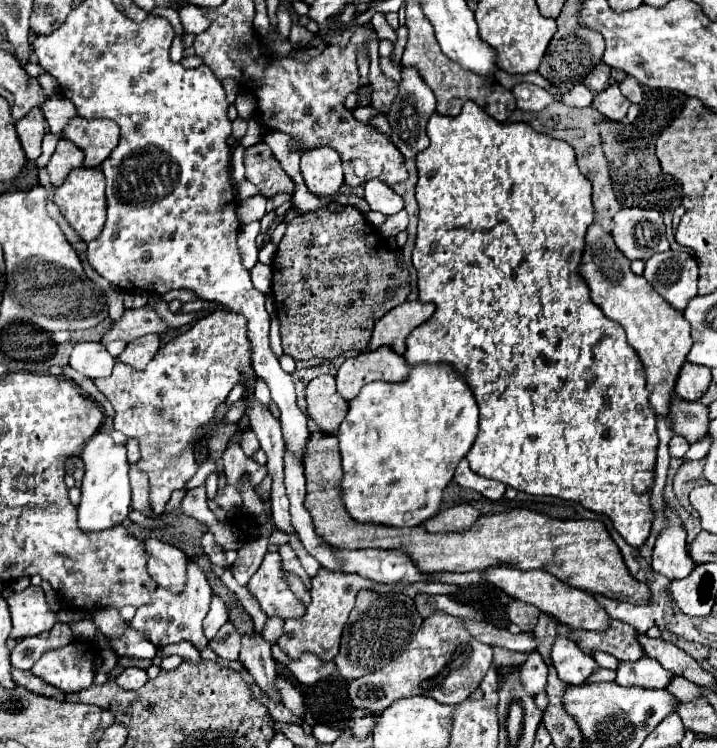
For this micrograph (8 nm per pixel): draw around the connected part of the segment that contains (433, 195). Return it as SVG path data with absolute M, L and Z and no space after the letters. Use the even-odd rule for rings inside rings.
M466 102L460 116L440 116L432 114L428 120L428 138L430 146L416 156L418 166L418 186L416 200L420 206L420 222L418 222L418 238L412 254L412 262L418 270L418 290L422 302L434 302L434 316L416 328L406 340L406 362L410 366L416 364L450 364L460 372L468 388L476 398L480 408L480 432L478 438L468 452L466 460L474 474L498 480L510 488L516 488L526 494L536 496L558 496L562 500L572 500L582 504L586 510L606 514L618 534L632 546L640 548L652 528L654 510L650 506L650 490L654 486L654 464L656 464L656 414L648 408L648 390L644 380L644 370L638 354L626 340L624 328L614 324L604 316L604 312L594 306L588 296L588 288L584 280L578 276L578 264L584 250L584 234L586 228L594 222L592 210L592 184L576 166L576 156L570 144L562 140L554 140L550 136L542 136L534 132L528 124L500 124L492 116L488 116L474 102Z

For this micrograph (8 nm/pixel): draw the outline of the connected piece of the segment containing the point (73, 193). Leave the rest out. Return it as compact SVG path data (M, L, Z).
M76 168L66 178L66 184L56 188L54 204L64 214L66 222L82 236L84 242L94 240L106 222L106 196L104 196L104 176L100 168Z

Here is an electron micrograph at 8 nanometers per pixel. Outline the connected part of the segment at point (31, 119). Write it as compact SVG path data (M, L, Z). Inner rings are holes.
M32 108L28 112L28 116L24 116L16 122L16 134L20 138L26 158L36 160L40 156L40 144L46 134L46 120L44 120L44 114L40 112L40 108Z

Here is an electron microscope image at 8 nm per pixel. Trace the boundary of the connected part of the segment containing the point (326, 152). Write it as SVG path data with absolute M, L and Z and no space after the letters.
M330 146L302 152L300 168L308 190L316 196L334 196L344 182L340 156Z

